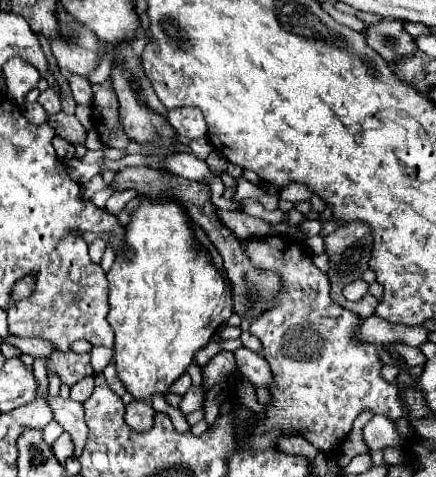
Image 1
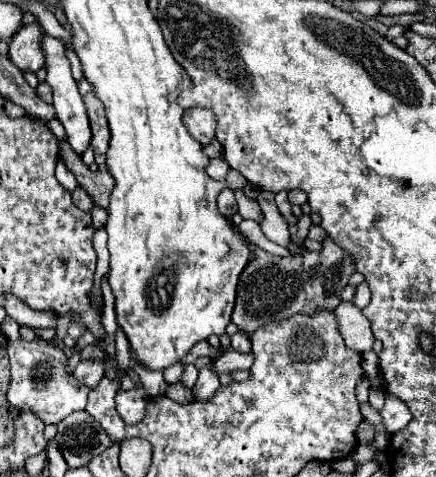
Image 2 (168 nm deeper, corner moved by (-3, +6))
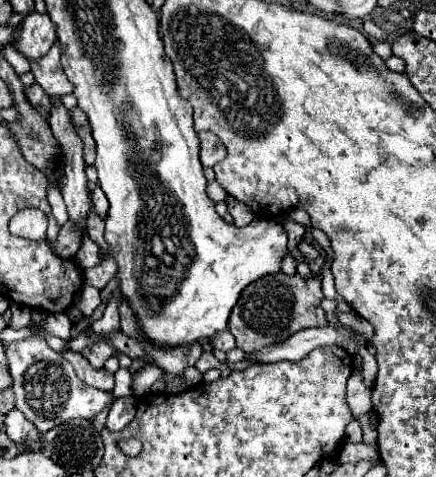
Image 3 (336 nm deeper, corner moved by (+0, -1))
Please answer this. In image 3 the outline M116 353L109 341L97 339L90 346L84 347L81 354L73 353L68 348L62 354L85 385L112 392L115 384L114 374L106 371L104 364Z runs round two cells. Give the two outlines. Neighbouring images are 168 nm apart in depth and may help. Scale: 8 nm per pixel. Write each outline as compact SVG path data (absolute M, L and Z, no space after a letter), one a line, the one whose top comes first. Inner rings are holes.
M97 339L96 342L92 343L90 346L84 347L81 351L83 357L86 357L87 361L89 361L91 366L95 367L95 369L104 368L105 362L108 361L111 355L116 353L112 344L105 339Z
M68 348L62 353L63 357L71 363L77 377L91 387L102 391L112 392L115 384L114 374L106 371L105 368L95 369L82 354L73 353Z

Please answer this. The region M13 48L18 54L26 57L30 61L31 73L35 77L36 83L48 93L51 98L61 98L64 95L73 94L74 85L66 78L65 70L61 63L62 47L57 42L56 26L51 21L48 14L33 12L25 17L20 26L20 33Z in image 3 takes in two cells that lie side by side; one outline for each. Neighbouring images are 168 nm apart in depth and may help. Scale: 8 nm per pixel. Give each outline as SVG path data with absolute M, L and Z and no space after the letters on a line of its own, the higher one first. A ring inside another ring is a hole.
M33 12L25 17L20 26L20 33L13 48L28 61L38 61L47 55L57 42L56 26L48 14Z
M55 42L47 55L38 61L30 62L31 73L36 83L48 93L51 98L61 98L73 94L74 85L66 78L65 70L61 63L62 47Z

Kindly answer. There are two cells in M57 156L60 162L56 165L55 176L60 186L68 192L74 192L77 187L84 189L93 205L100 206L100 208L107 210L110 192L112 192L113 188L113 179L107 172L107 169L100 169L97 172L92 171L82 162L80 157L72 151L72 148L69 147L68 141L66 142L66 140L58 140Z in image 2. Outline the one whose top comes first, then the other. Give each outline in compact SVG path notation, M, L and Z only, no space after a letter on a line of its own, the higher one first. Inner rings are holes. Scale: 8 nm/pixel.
M58 140L57 156L59 161L66 165L73 177L76 177L78 187L84 189L93 205L108 209L110 192L113 188L113 179L107 169L92 171L77 154L69 147L68 141Z
M61 162L56 165L55 176L60 186L68 192L74 192L75 188L78 187L76 177L73 177L72 172L69 172L67 166Z

